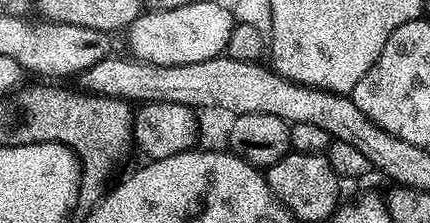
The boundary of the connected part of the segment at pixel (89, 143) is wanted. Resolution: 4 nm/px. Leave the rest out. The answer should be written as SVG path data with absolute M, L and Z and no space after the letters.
M50 82L34 83L38 84L27 83L17 93L18 104L26 115L25 139L30 142L62 143L70 148L82 166L78 204L98 204L115 179L114 164L120 163L129 154L130 148L132 152L134 112L131 105L112 96L100 96L85 90L73 92L70 88L53 88Z

